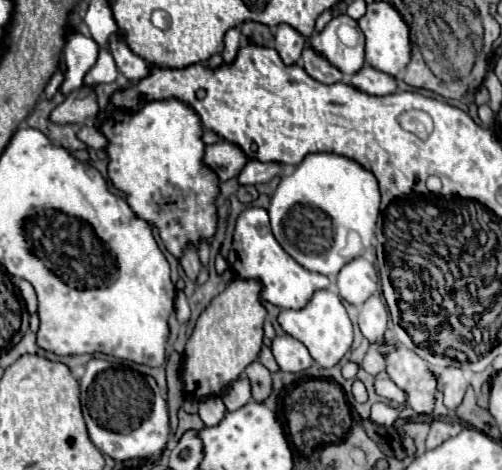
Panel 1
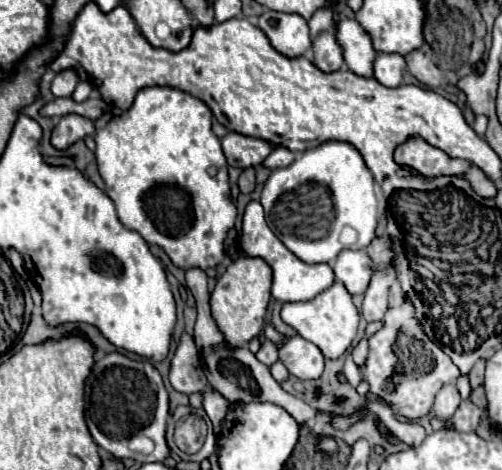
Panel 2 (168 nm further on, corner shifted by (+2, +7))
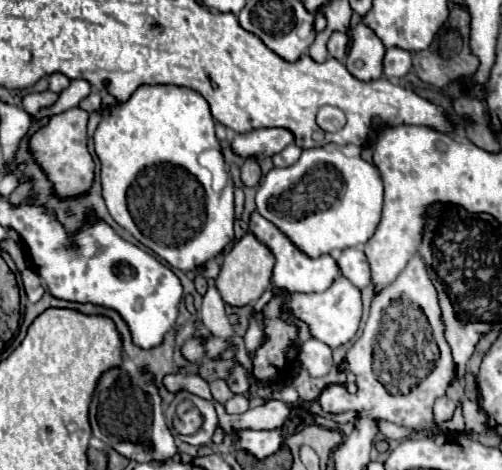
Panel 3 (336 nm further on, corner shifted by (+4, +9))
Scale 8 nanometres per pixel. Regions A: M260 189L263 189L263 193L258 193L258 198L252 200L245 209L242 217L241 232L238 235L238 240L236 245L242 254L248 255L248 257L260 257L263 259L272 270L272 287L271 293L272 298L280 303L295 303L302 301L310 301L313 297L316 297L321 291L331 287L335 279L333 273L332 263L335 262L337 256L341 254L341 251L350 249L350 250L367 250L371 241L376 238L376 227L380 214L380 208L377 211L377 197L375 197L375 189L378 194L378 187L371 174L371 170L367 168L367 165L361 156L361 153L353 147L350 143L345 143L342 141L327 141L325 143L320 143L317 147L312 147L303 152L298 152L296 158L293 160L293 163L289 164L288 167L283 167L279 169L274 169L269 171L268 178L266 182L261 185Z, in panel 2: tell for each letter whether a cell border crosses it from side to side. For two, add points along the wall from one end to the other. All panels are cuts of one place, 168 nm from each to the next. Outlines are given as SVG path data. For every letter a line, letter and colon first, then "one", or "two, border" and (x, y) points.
A: two, border (258, 198), (264, 212), (266, 224), (295, 255), (308, 263), (325, 262), (330, 265)

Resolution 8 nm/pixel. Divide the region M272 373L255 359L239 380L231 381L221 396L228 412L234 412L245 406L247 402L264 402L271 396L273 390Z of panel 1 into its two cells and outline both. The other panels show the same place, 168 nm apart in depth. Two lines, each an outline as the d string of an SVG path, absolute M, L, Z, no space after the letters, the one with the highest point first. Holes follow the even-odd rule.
M255 359L246 370L243 370L241 377L247 378L251 384L251 398L254 402L264 402L271 396L273 390L272 373Z
M247 378L231 381L221 394L228 412L234 412L252 401L251 384Z

